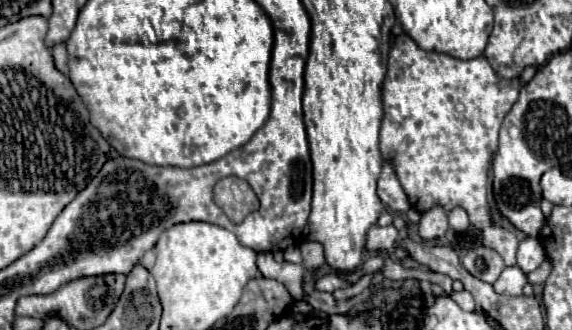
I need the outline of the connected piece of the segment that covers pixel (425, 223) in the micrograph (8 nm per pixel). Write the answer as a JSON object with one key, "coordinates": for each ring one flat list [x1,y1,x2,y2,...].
{"coordinates":[[434,205,428,211,422,213,422,219,418,223,418,231,422,239,436,239,442,237,448,229,448,211,444,211,444,207]]}

